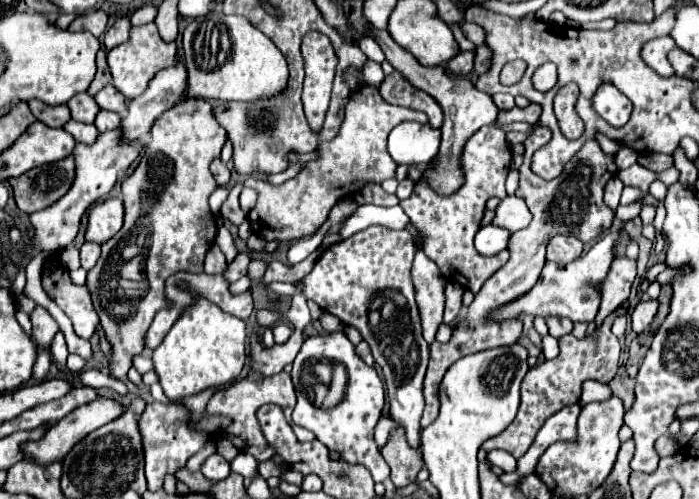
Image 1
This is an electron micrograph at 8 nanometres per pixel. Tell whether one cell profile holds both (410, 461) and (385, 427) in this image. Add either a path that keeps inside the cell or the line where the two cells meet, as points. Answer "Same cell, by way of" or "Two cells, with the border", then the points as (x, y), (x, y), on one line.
Two cells, with the border (381, 448), (384, 448), (384, 445), (386, 445), (386, 443), (388, 443), (388, 441), (390, 440), (391, 434), (397, 428), (399, 428)

